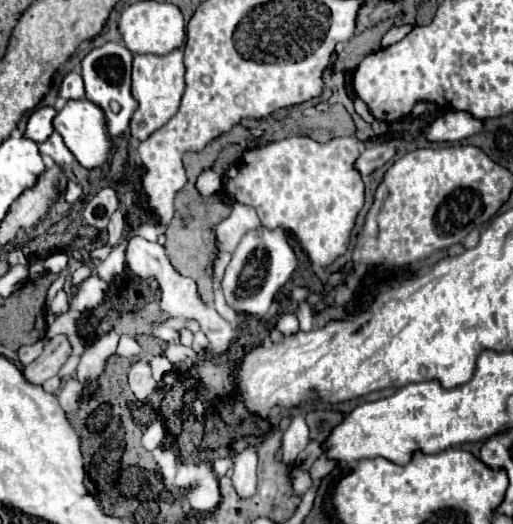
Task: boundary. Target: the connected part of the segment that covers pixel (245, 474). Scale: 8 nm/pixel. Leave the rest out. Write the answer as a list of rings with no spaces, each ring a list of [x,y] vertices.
[[[249,445],[233,455],[233,487],[239,497],[251,497],[257,485],[257,445]]]

